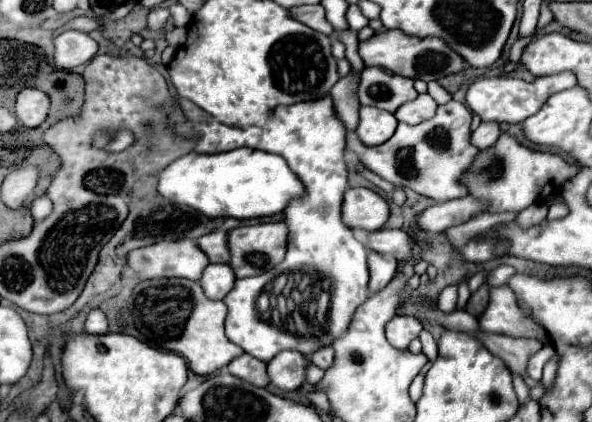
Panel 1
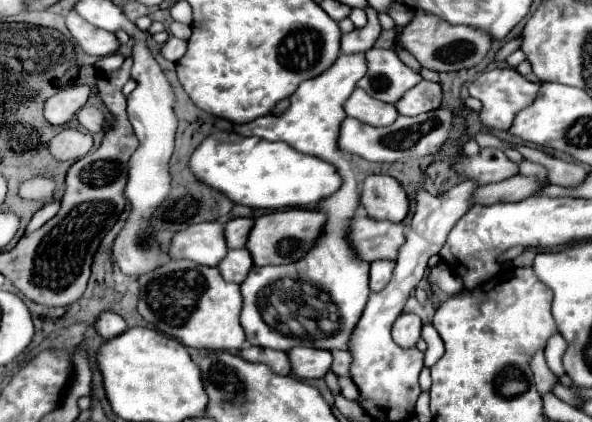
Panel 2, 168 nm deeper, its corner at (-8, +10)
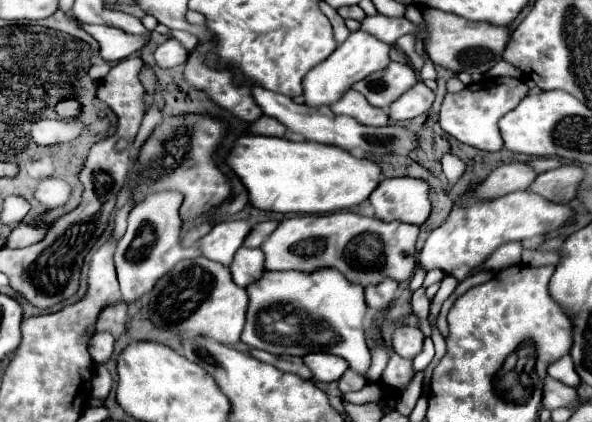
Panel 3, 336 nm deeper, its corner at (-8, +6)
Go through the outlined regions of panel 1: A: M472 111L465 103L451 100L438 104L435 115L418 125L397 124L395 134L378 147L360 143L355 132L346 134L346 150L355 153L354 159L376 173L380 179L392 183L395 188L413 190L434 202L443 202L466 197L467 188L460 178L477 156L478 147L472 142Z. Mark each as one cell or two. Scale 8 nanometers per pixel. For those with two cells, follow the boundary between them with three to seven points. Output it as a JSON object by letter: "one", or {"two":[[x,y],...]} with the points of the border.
{"A":"one"}

